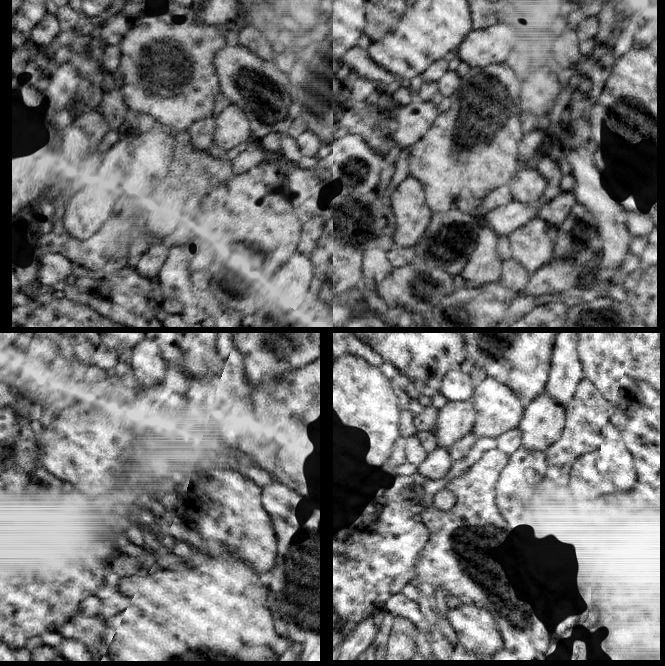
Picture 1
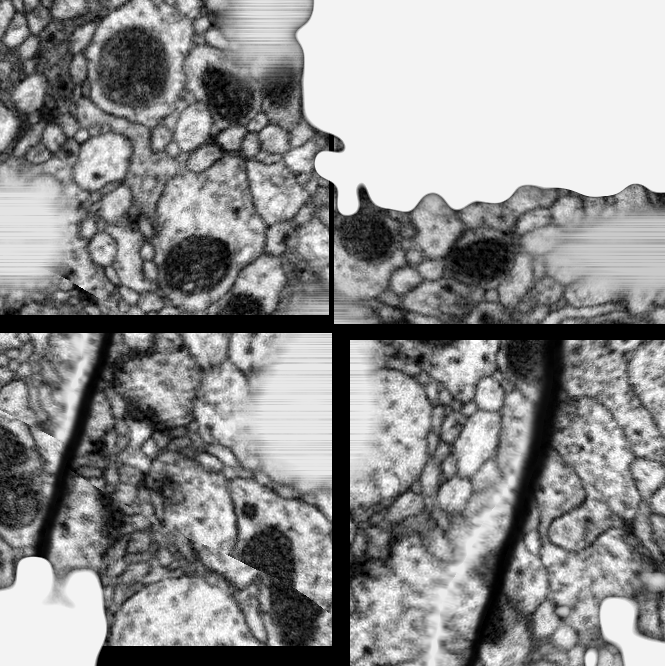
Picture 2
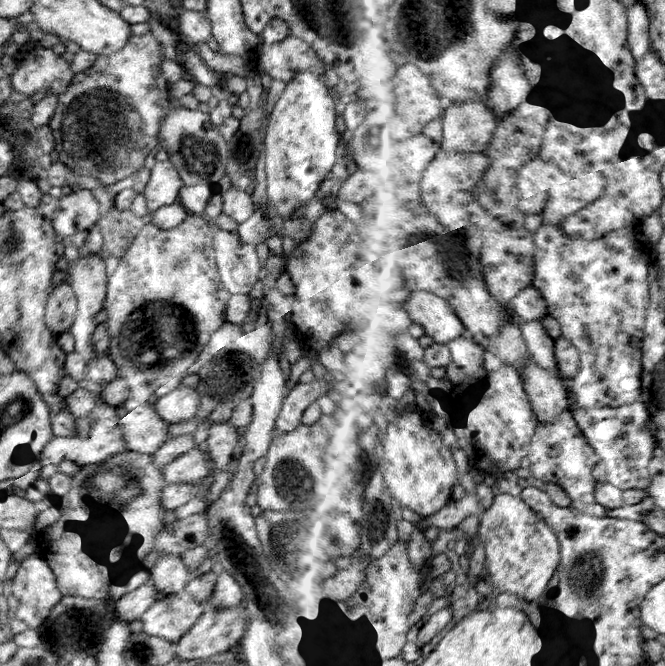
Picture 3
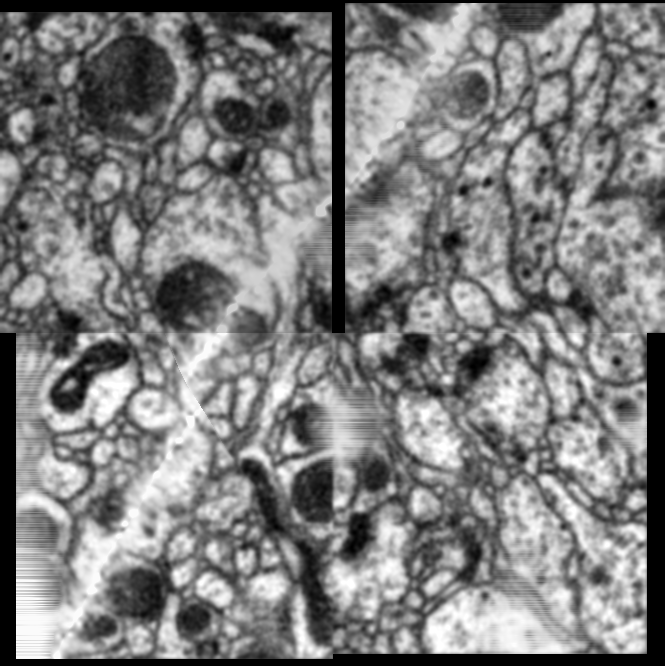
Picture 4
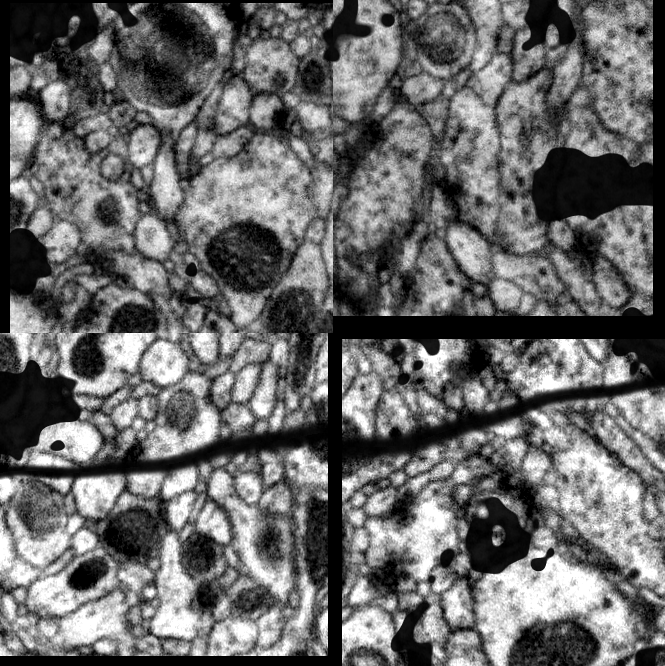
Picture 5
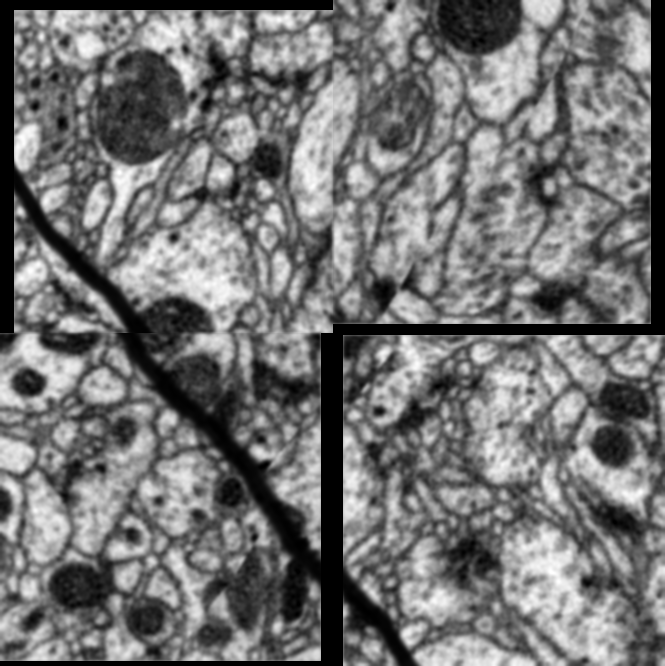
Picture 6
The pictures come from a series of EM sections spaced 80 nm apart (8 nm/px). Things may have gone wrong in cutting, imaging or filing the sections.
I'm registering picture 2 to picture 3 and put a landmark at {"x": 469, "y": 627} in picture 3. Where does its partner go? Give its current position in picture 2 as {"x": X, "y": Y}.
{"x": 167, "y": 591}

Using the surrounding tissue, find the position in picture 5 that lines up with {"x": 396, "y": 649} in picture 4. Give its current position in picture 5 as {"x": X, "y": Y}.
{"x": 449, "y": 613}

